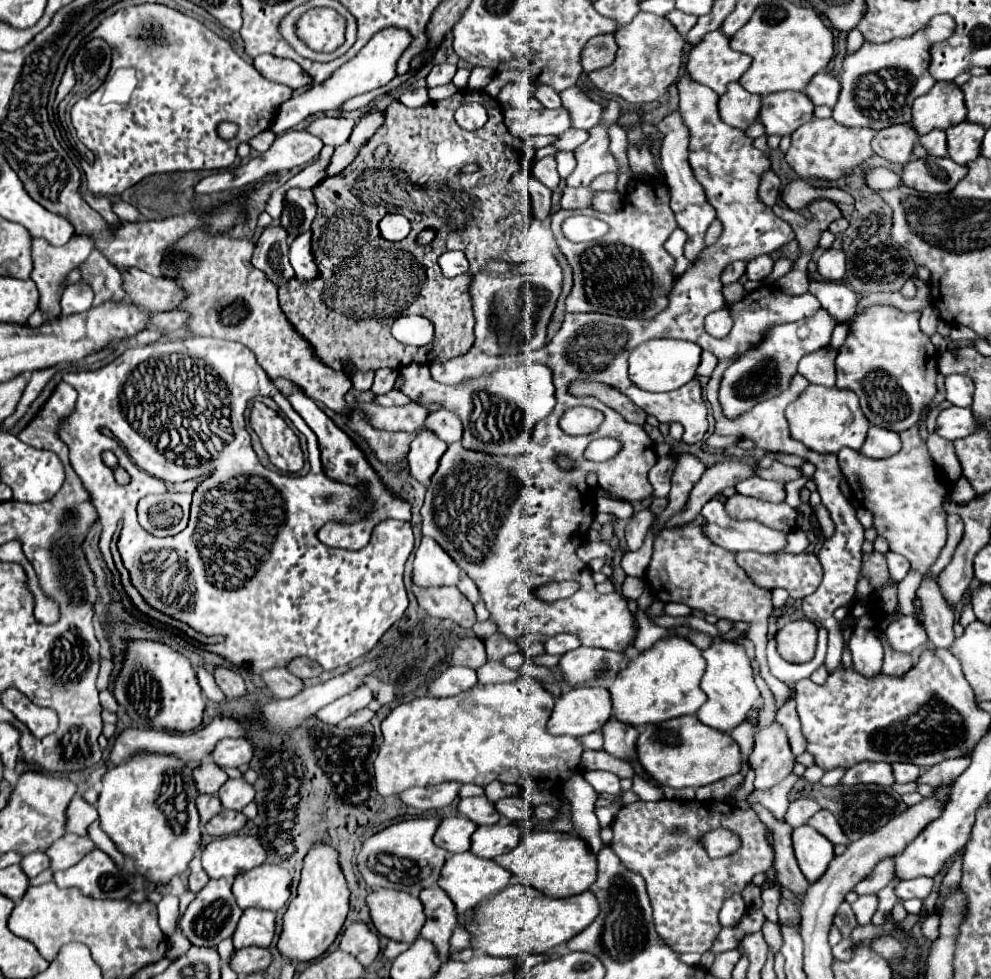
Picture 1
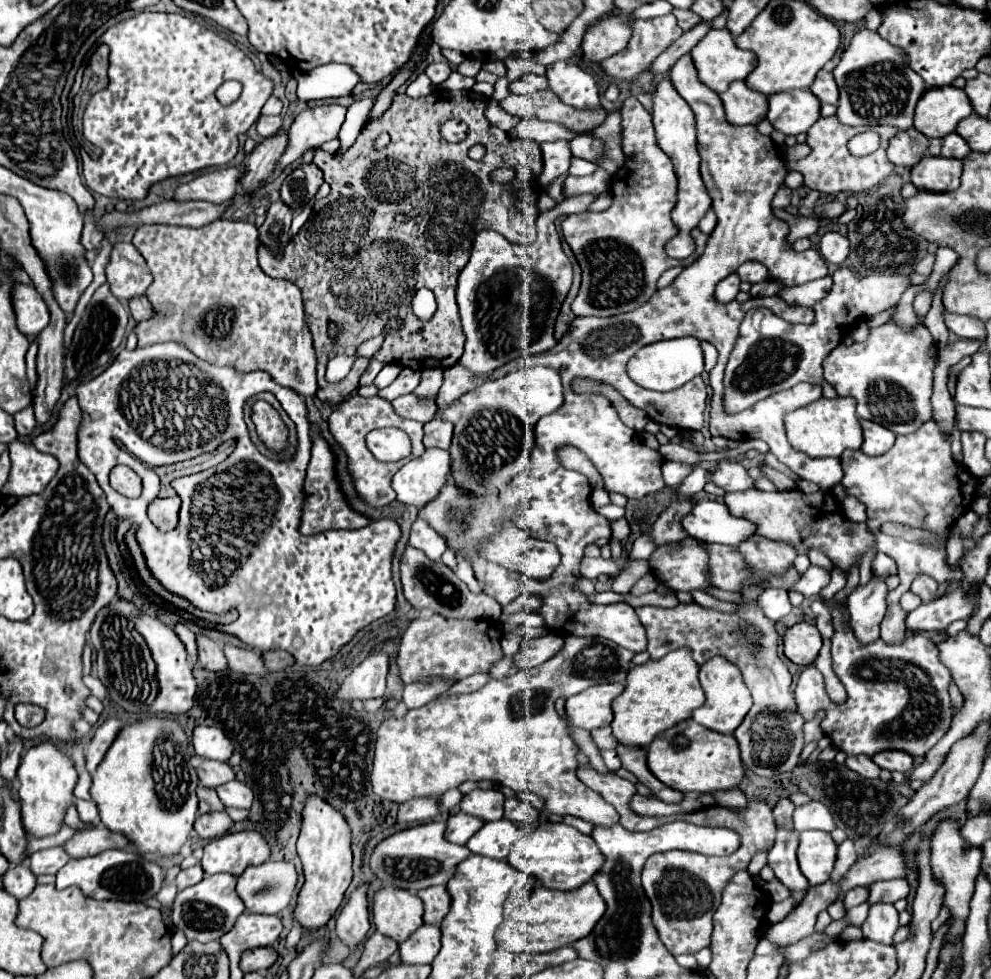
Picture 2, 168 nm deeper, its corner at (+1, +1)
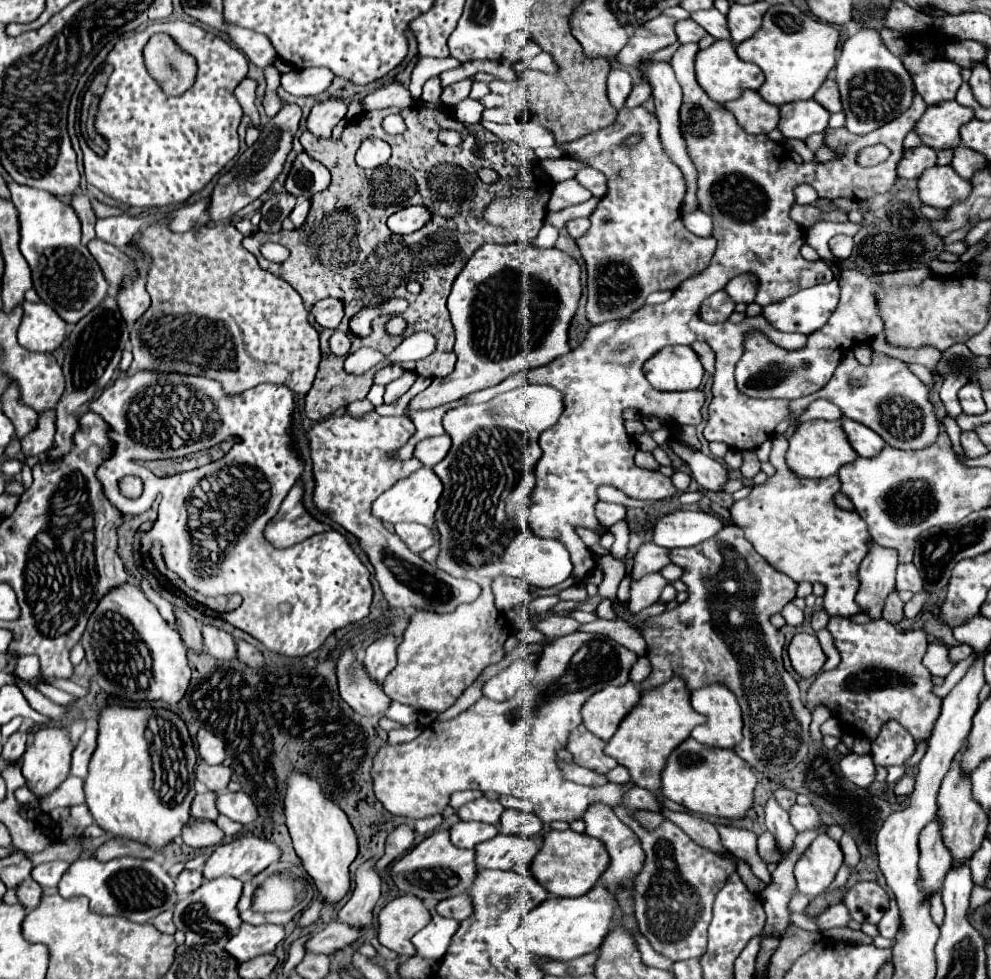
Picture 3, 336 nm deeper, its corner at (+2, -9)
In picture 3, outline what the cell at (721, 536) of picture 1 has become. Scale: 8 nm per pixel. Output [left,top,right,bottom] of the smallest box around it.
[654,511,724,549]

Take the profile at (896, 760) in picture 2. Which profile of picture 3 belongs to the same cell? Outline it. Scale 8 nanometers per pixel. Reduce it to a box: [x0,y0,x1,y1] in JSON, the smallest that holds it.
[872,721,916,767]

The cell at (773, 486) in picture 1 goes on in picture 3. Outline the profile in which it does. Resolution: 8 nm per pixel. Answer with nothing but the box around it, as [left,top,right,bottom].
[668,441,728,491]

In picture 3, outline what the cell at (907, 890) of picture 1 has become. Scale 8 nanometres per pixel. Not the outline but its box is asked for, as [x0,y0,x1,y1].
[844,881,890,923]

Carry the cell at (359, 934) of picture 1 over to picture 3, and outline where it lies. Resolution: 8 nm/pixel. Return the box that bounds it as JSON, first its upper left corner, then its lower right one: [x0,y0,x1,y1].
[338,861,382,927]

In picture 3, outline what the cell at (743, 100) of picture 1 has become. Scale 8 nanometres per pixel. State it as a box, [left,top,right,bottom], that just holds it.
[724,89,778,133]

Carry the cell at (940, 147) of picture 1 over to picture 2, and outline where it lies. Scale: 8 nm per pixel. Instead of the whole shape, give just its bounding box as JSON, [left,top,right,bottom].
[941,133,971,159]

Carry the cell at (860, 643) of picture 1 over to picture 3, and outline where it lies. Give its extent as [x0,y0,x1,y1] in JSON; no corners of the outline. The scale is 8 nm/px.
[856,545,898,619]

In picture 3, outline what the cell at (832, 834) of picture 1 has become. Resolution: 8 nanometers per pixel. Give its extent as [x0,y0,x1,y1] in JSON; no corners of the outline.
[790,805,822,833]

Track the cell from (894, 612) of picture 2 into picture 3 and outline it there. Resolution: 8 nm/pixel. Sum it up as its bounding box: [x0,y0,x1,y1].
[882,591,904,623]

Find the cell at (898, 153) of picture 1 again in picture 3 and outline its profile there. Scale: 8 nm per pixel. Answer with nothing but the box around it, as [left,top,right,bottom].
[896,145,936,179]

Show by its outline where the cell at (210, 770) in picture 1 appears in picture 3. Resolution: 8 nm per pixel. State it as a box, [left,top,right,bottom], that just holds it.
[196,763,230,793]

